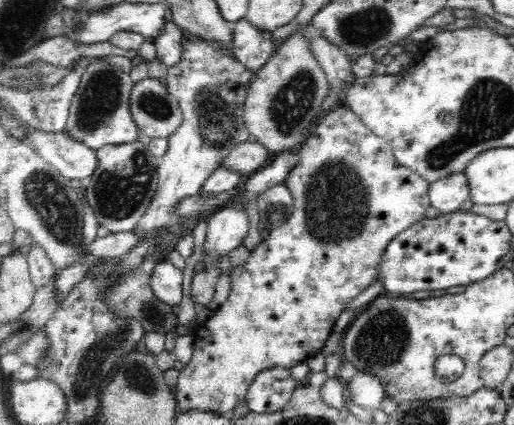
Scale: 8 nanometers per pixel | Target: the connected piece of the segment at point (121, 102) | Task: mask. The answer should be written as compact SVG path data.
M103 58L89 59L78 91L70 101L64 131L93 151L106 144L115 146L138 141L138 129L129 112L129 95L133 85L132 79L125 73L114 69L109 61Z

